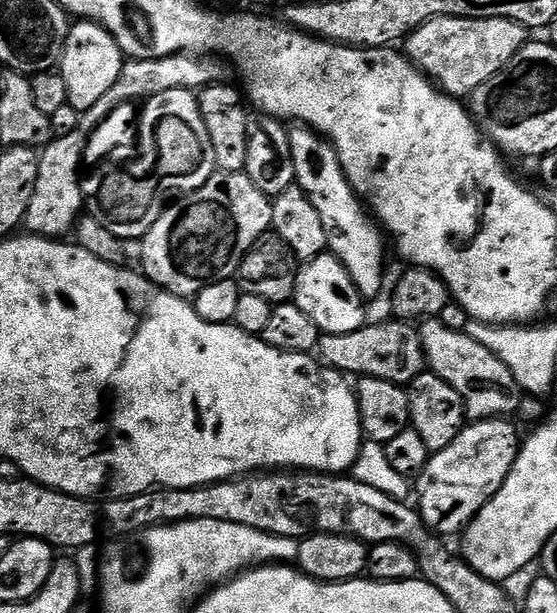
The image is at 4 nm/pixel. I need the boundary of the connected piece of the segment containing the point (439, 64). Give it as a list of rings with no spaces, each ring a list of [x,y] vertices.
[[[433,18],[405,39],[404,53],[431,82],[447,94],[462,100],[465,99],[465,94],[466,97],[473,95],[485,82],[498,77],[498,73],[506,68],[512,56],[516,56],[516,52],[520,52],[520,48],[526,45],[526,34],[527,27],[503,18]]]

